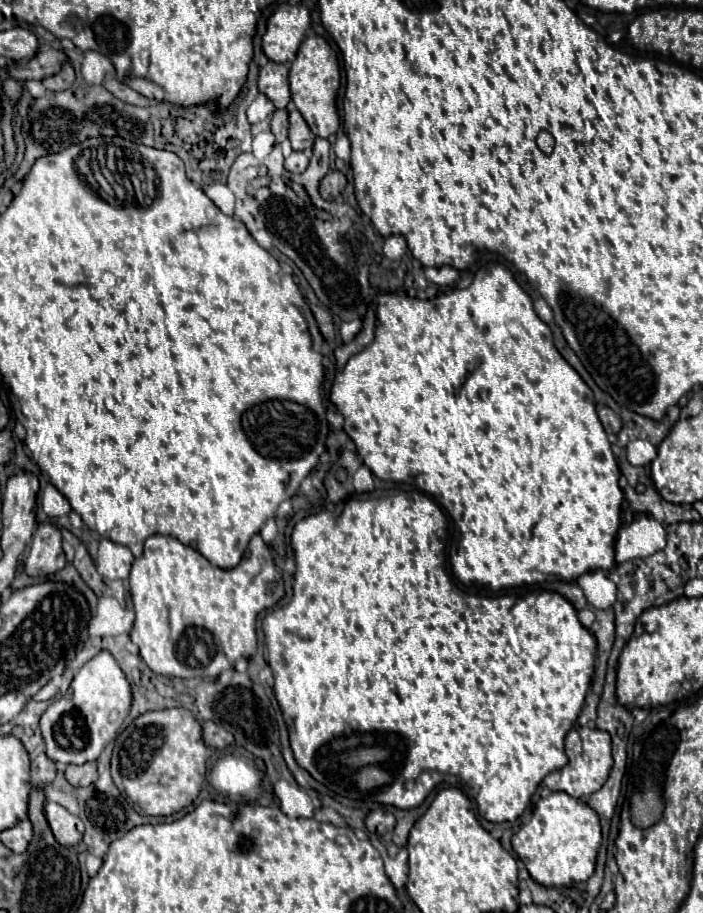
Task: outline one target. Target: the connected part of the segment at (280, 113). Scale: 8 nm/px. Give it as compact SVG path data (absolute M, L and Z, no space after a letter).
M276 109L272 117L272 133L276 137L276 145L280 145L284 139L288 139L288 111Z

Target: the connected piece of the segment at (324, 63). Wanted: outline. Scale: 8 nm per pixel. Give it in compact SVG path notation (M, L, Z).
M318 35L304 39L290 67L290 91L296 109L302 113L302 117L306 119L308 127L316 137L330 139L332 135L336 135L340 127L340 119L336 111L338 85L340 85L340 73L338 73L338 59L334 49Z

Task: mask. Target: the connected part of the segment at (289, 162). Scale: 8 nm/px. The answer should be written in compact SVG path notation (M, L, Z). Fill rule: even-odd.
M292 151L292 155L286 159L284 167L292 173L302 173L308 167L308 157L304 151Z

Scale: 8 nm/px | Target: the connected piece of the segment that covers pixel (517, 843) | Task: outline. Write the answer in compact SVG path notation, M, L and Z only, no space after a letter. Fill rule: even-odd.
M558 791L536 803L532 819L512 837L512 849L538 885L556 889L586 881L594 873L600 841L598 815L588 805Z

